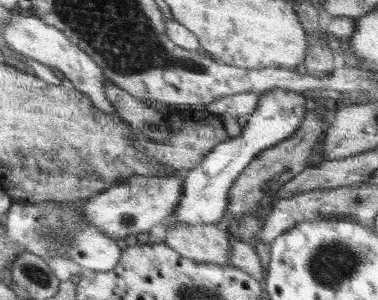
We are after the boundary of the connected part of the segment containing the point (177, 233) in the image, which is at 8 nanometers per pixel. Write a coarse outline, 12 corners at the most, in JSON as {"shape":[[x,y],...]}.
{"shape":[[166,223],[162,240],[187,259],[232,267],[222,226]]}

